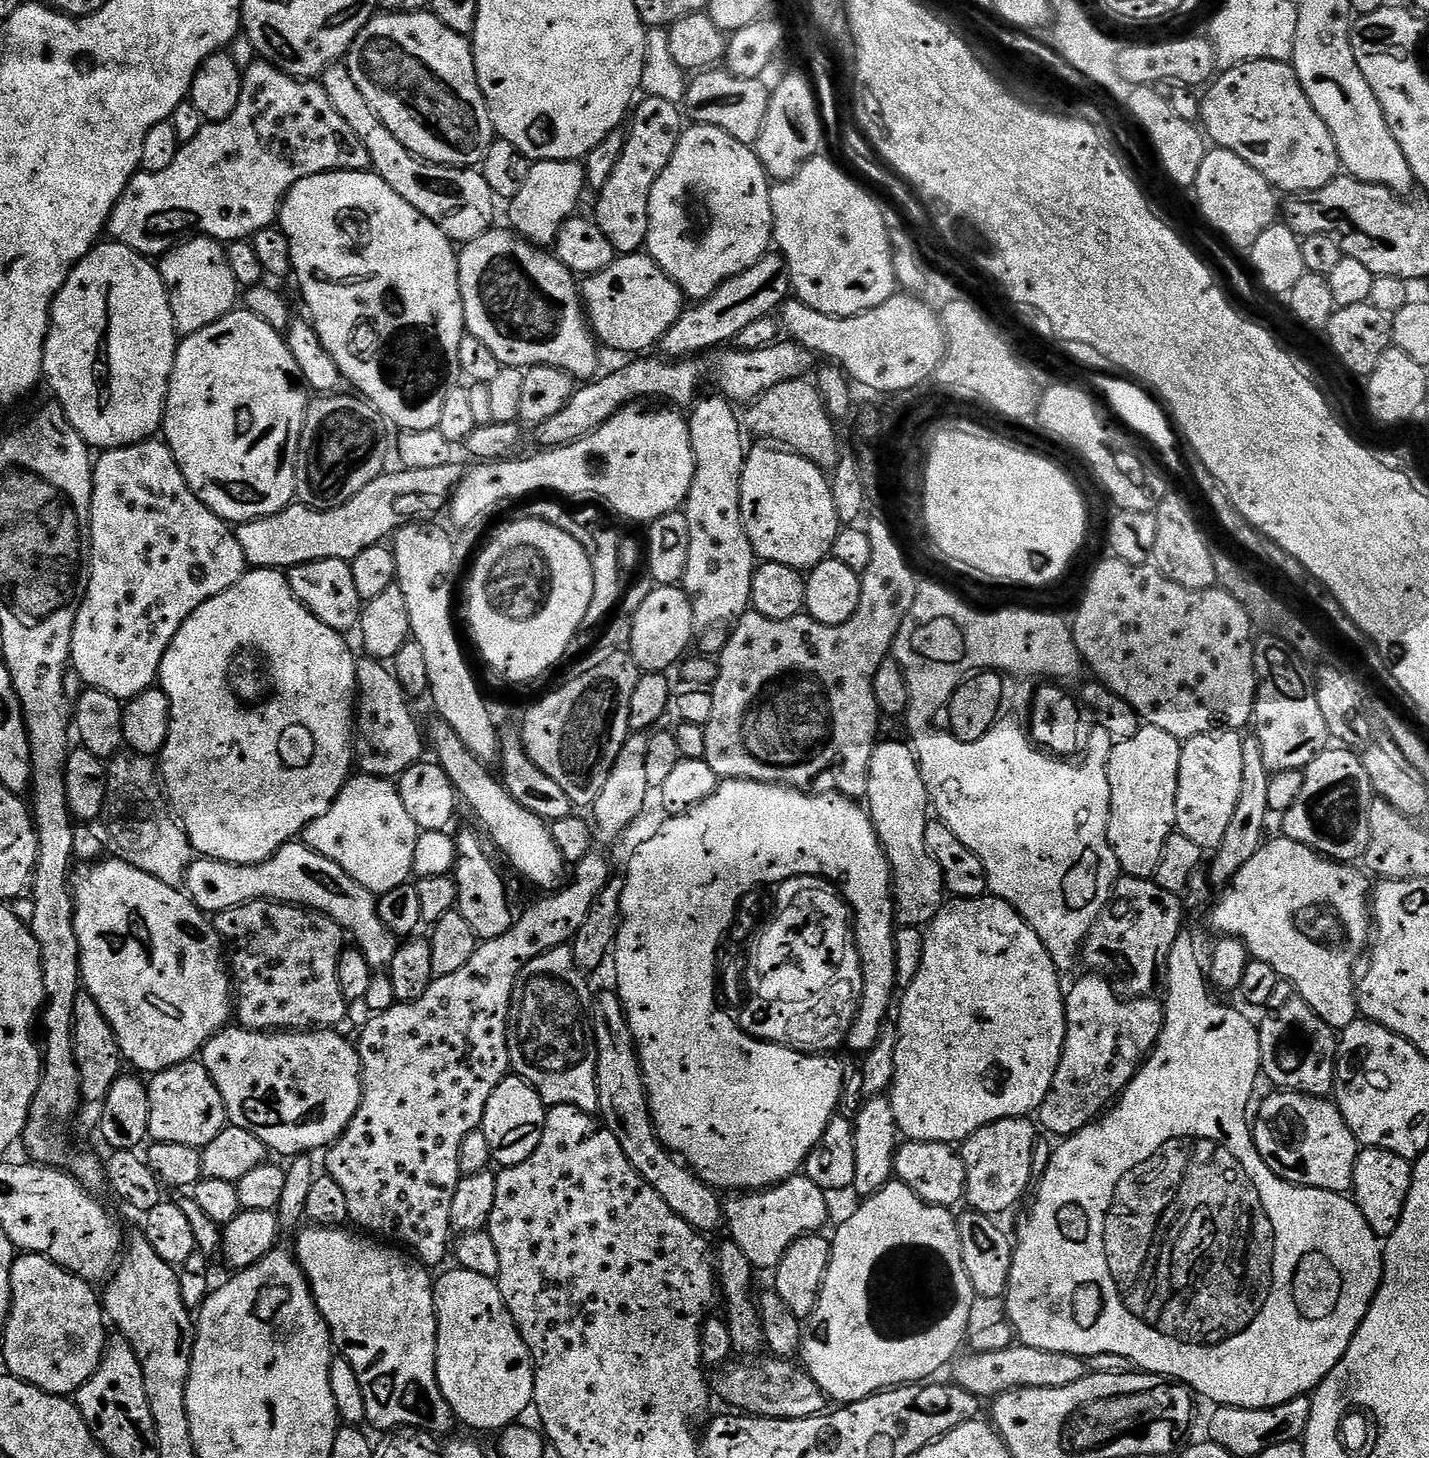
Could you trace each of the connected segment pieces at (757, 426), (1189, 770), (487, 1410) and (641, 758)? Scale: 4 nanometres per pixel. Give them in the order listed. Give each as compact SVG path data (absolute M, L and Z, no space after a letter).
M808 378L787 380L747 405L748 413L743 413L742 424L749 433L761 436L761 441L783 446L787 451L797 452L802 458L814 462L825 470L835 468L841 458L842 449L836 441L836 428L833 417L829 416L820 389Z
M1236 730L1203 732L1183 741L1180 750L1176 826L1179 835L1190 838L1201 850L1215 850L1226 835L1238 794L1242 791L1241 733Z
M452 1266L452 1269L445 1274L441 1280L437 1279L434 1284L434 1302L436 1303L436 1381L446 1398L446 1402L452 1407L453 1417L460 1420L468 1428L477 1428L480 1432L499 1433L510 1424L517 1423L524 1411L533 1407L532 1395L534 1394L534 1382L536 1381L536 1369L532 1362L532 1355L522 1338L520 1331L516 1329L516 1324L512 1320L508 1307L504 1304L504 1299L500 1293L500 1285L491 1276L474 1274L474 1270L466 1270L459 1266Z
M632 732L629 735L614 762L614 770L610 770L610 778L606 778L606 786L602 786L602 794L598 794L598 798L590 806L595 843L596 840L600 844L614 843L639 818L640 811L648 800L648 792L650 793L650 786L646 782L648 741L649 737L643 732Z

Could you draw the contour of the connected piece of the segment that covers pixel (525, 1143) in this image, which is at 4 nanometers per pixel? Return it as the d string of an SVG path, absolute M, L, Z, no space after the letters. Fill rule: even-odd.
M509 1074L490 1094L490 1102L486 1102L482 1130L486 1134L486 1142L490 1142L490 1154L493 1161L501 1169L513 1168L538 1150L538 1142L542 1138L546 1105L544 1099L518 1075Z

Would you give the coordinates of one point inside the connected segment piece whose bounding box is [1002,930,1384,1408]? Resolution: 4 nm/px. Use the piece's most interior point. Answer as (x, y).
(1159, 1234)

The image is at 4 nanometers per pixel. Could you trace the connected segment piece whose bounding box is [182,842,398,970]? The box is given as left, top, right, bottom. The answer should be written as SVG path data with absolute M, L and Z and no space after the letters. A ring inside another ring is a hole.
M302 842L283 844L270 858L257 864L231 864L207 858L193 859L182 885L192 903L205 914L219 914L251 900L277 900L310 908L335 920L350 937L351 943L368 959L373 970L387 969L398 947L397 937L379 917L377 893L356 884L338 862L310 850Z

